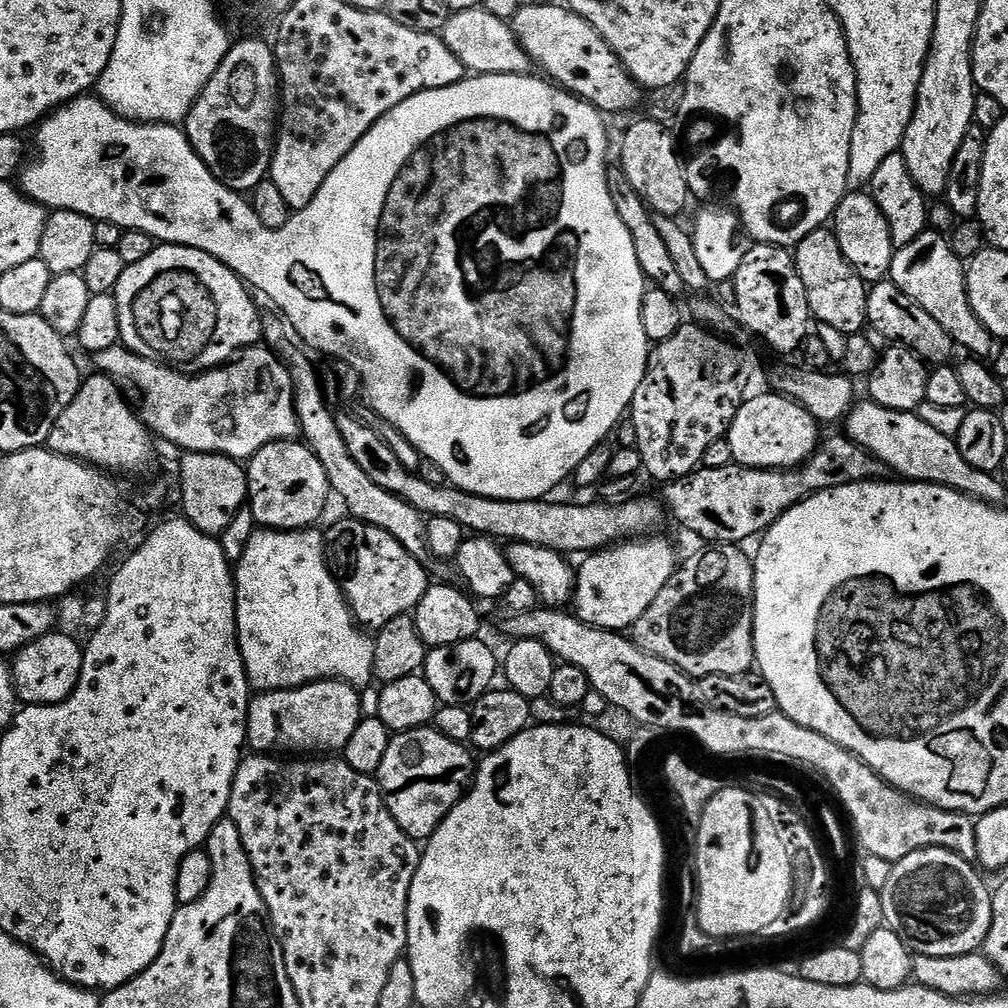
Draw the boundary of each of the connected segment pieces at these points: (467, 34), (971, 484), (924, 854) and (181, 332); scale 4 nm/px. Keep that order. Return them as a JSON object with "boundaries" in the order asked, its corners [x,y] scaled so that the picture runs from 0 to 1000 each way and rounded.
{"boundaries":[[[[478,6],[447,13],[438,29],[437,37],[450,56],[458,62],[461,68],[471,74],[523,74],[530,65],[512,36],[509,35],[507,25],[490,17],[490,14],[486,14]]],[[[857,395],[854,401],[853,398],[846,400],[844,408],[839,414],[839,421],[841,421],[839,431],[848,440],[855,442],[855,446],[863,449],[871,459],[877,461],[878,465],[885,466],[886,464],[890,468],[888,471],[898,477],[910,480],[934,480],[939,484],[944,484],[948,488],[956,488],[967,496],[974,496],[976,499],[985,502],[991,501],[995,497],[992,495],[995,494],[996,488],[998,488],[997,481],[993,480],[985,469],[975,468],[966,462],[962,462],[962,458],[958,458],[958,454],[952,452],[947,436],[935,431],[932,427],[927,427],[927,424],[917,419],[909,409],[883,407],[879,403],[867,400],[863,395]]],[[[938,841],[899,847],[885,857],[879,879],[872,883],[877,916],[906,945],[942,950],[972,944],[984,914],[984,887],[975,871],[961,854]]],[[[159,242],[147,255],[141,256],[141,260],[126,263],[121,276],[117,276],[113,295],[119,324],[118,340],[141,355],[158,357],[180,369],[197,371],[216,365],[243,345],[259,340],[260,315],[254,312],[249,293],[247,283],[216,256],[180,242]]]]}

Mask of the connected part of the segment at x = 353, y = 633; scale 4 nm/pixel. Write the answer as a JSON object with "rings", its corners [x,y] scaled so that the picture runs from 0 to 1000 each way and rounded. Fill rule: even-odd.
{"rings":[[[254,526],[246,536],[236,560],[232,562],[231,575],[234,578],[234,628],[237,637],[238,651],[241,653],[242,664],[245,665],[247,682],[254,687],[274,686],[276,684],[297,683],[299,679],[308,679],[312,675],[342,675],[350,683],[360,684],[360,679],[370,678],[373,654],[371,639],[365,635],[360,626],[349,614],[349,607],[341,595],[336,576],[330,571],[321,547],[321,533],[313,526],[283,528],[281,526]]]}

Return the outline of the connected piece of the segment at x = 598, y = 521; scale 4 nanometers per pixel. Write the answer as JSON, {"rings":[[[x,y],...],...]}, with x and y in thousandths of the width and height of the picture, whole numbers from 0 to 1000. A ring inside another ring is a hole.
{"rings":[[[334,412],[332,416],[339,438],[343,438],[343,446],[347,446],[347,454],[355,458],[355,466],[359,466],[373,481],[379,482],[379,486],[387,486],[387,490],[405,499],[421,514],[447,514],[464,530],[483,532],[493,538],[529,540],[557,550],[586,550],[624,534],[638,533],[642,524],[651,524],[655,520],[656,501],[647,496],[623,494],[618,498],[599,498],[603,500],[540,500],[544,498],[539,495],[495,496],[451,482],[431,482],[427,478],[419,478],[417,472],[410,470],[371,426],[364,425],[349,413]]]}

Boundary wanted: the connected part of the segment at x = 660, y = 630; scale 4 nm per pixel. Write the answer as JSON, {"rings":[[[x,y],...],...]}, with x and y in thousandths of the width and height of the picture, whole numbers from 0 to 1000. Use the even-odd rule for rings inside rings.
{"rings":[[[702,542],[699,548],[690,548],[683,557],[676,559],[672,563],[670,569],[661,577],[661,581],[653,589],[653,593],[649,593],[649,597],[645,597],[645,601],[637,609],[637,613],[633,613],[633,617],[627,620],[625,624],[626,634],[631,642],[637,646],[645,648],[647,651],[657,653],[661,657],[665,657],[670,663],[675,664],[680,671],[684,673],[693,673],[695,671],[711,671],[712,669],[736,669],[737,667],[745,667],[748,663],[750,654],[750,643],[746,640],[746,604],[744,596],[748,591],[748,560],[737,547],[734,542]]]}

